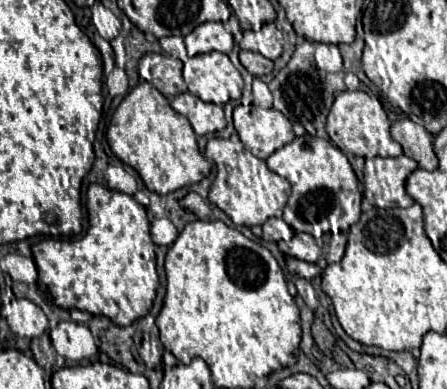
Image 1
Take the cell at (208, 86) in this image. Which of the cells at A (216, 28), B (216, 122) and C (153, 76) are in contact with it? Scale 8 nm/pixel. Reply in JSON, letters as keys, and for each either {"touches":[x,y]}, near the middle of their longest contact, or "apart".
{"A":{"touches":[211,51]},"B":{"touches":[202,99]},"C":{"touches":[182,77]}}

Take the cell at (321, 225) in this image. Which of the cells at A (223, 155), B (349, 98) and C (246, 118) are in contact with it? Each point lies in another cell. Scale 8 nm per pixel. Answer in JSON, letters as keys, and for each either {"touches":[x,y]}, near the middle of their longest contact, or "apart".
{"A":{"touches":[285,179]},"B":{"touches":[336,146]},"C":{"touches":[280,147]}}

